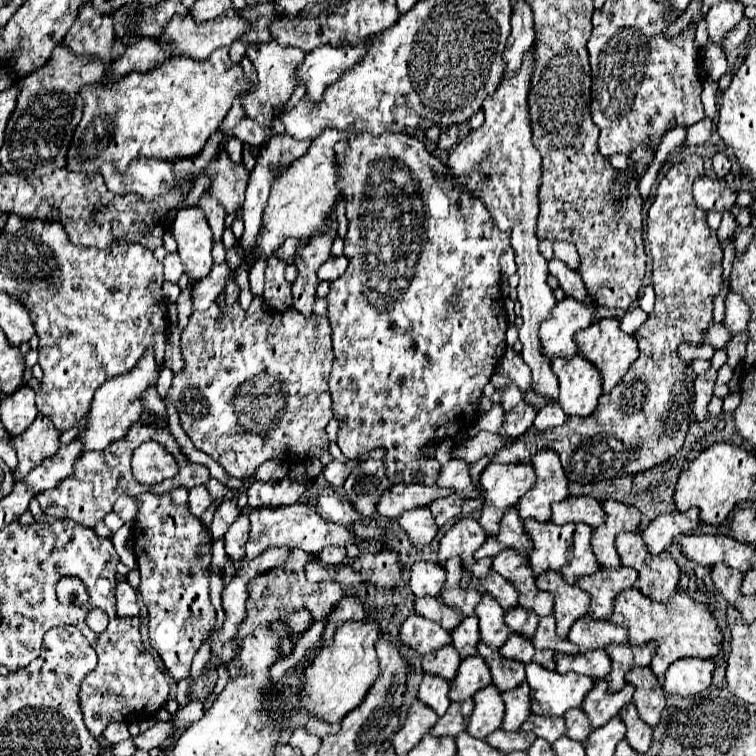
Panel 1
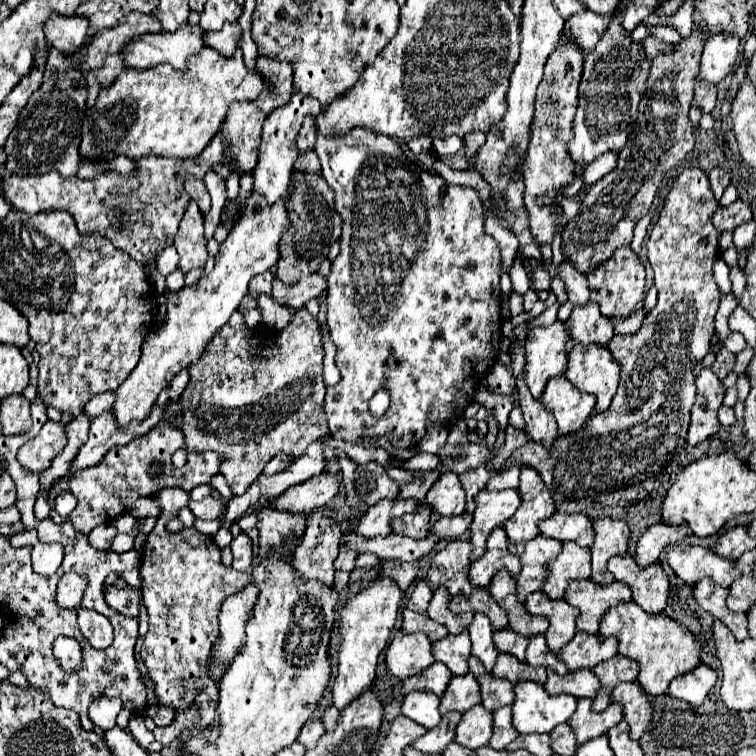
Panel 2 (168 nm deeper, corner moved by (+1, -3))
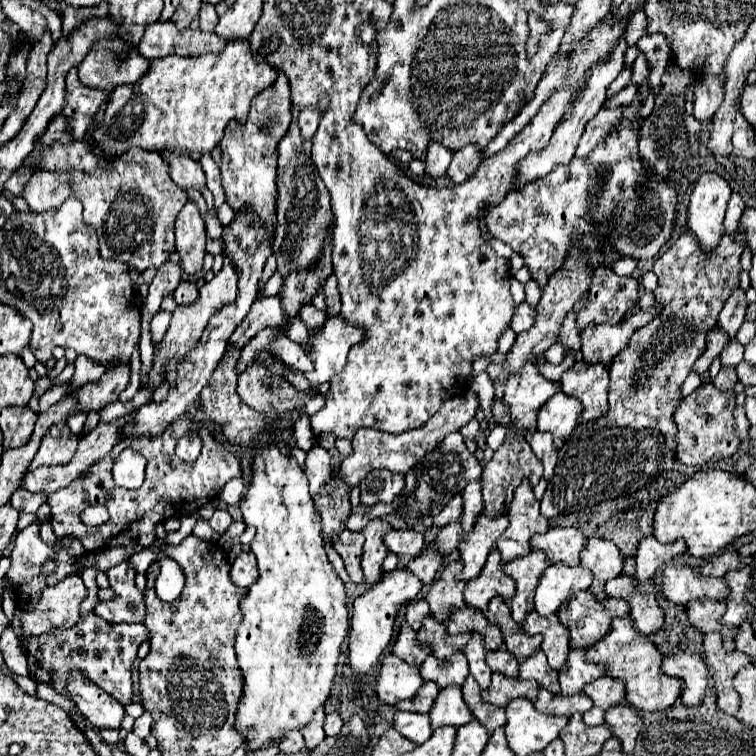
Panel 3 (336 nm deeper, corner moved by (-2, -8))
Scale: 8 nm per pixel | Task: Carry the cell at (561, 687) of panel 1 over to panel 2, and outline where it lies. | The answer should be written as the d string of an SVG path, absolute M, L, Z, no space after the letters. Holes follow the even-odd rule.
M521 681L515 685L513 701L513 727L521 733L549 733L559 723L565 723L577 709L577 699L567 693L549 697L543 685Z

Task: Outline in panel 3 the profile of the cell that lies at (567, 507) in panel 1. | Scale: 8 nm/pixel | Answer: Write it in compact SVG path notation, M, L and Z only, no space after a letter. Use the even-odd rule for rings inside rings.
M550 528L546 534L536 534L530 546L542 550L550 564L562 562L566 566L578 566L586 538L578 528Z

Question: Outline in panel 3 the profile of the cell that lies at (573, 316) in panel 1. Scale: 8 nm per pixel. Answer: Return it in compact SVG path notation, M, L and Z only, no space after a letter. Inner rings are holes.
M528 362L516 376L510 376L504 388L502 402L508 406L510 424L516 434L526 436L526 432L536 430L536 414L544 402L556 394L560 386L554 386L540 376L538 366Z

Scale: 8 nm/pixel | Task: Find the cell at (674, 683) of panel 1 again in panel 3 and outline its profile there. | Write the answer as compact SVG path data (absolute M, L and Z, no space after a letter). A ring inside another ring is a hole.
M675 648L664 654L661 670L672 678L684 680L684 690L680 700L686 706L696 706L704 700L708 688L708 666L700 654L684 648Z

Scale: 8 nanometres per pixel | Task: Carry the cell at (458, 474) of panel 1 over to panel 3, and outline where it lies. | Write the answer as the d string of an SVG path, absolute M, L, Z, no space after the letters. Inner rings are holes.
M456 494L456 496L450 500L450 504L434 518L434 524L436 524L438 528L442 528L442 526L446 526L446 524L450 524L450 522L456 522L456 520L460 518L460 514L462 514L462 496Z

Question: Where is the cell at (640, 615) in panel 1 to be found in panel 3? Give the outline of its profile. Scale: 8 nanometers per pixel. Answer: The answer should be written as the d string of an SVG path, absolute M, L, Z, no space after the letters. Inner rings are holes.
M614 618L610 632L586 650L586 660L606 666L606 676L618 678L626 686L626 702L640 714L658 712L670 708L682 694L682 684L678 678L668 678L660 672L662 656L648 640L648 636L634 630L630 618Z

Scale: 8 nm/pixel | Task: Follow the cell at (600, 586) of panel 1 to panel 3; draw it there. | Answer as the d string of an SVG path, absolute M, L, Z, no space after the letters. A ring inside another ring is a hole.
M590 590L576 592L574 598L564 602L556 612L560 624L570 630L570 648L588 648L596 644L610 630L612 618L626 618L630 606L622 600L606 598L602 604L590 594Z

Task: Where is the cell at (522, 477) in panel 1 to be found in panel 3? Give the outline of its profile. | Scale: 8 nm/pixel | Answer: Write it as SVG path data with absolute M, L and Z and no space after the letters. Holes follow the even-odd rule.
M484 514L478 516L476 526L472 528L470 534L464 534L458 542L460 550L460 562L462 562L462 580L470 582L480 574L484 568L488 552L496 546L498 536L508 528L508 518L498 516L498 518L486 518Z

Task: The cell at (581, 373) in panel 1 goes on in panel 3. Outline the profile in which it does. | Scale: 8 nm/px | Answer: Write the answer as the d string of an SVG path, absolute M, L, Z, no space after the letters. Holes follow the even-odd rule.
M560 390L540 408L536 430L550 432L554 436L554 446L560 448L572 430L578 426L582 406L576 398L564 396Z

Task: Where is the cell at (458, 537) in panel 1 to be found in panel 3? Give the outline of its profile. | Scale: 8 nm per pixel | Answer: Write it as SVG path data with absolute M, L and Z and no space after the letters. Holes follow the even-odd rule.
M454 562L450 566L446 566L438 578L438 582L432 584L430 592L426 594L426 600L430 604L430 616L436 618L438 622L446 624L448 622L448 616L450 616L450 610L454 608L464 608L464 596L462 596L462 590L464 590L464 582L460 578L456 578L456 574L462 570L460 562Z

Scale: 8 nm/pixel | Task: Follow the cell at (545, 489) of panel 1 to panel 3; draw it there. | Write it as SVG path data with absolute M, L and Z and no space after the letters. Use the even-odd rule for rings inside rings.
M528 480L520 482L520 486L514 490L514 500L508 508L508 520L510 520L510 526L498 538L502 564L528 554L532 550L530 538L550 528L548 520L540 514L540 502L534 498L532 486Z

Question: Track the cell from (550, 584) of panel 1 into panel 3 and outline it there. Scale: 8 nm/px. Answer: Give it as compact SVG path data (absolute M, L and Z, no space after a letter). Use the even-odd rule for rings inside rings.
M530 612L526 620L522 622L522 630L530 636L542 634L542 652L548 656L548 664L552 670L562 670L570 652L570 634L568 630L558 622L556 616L540 616L538 612Z

